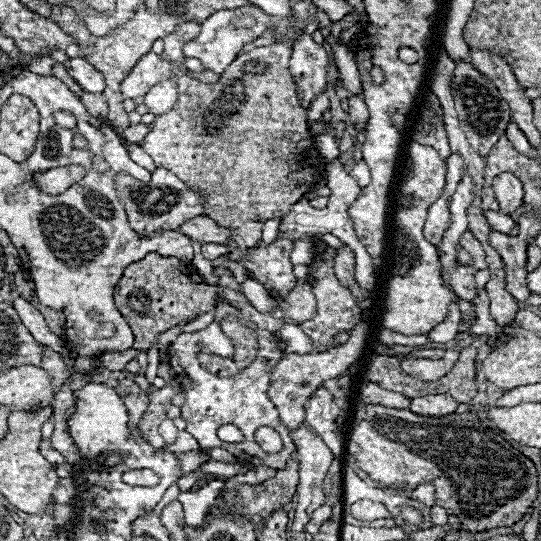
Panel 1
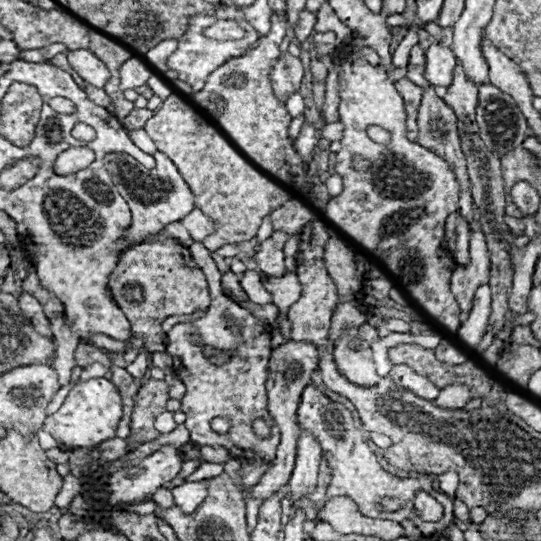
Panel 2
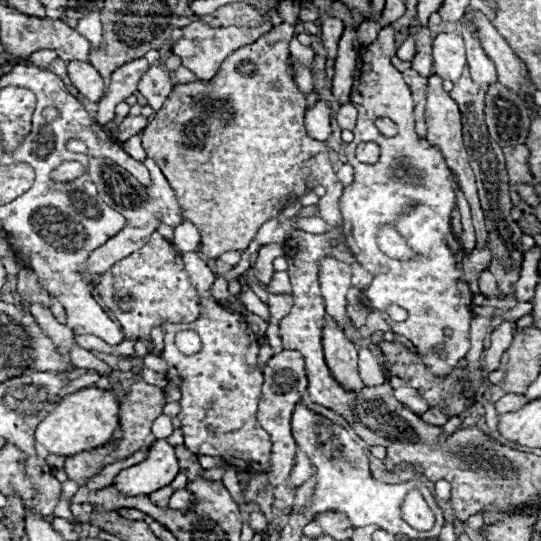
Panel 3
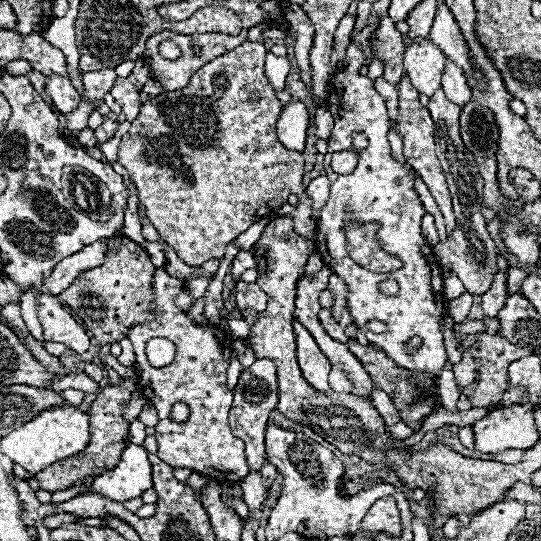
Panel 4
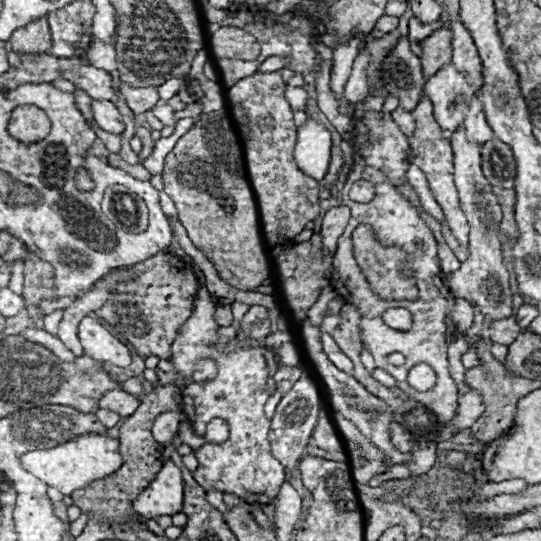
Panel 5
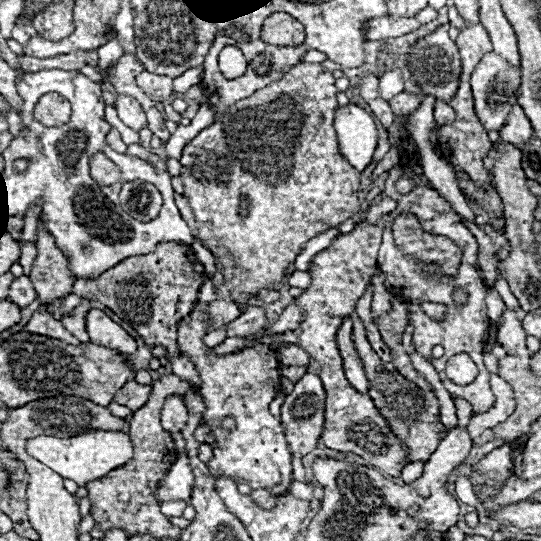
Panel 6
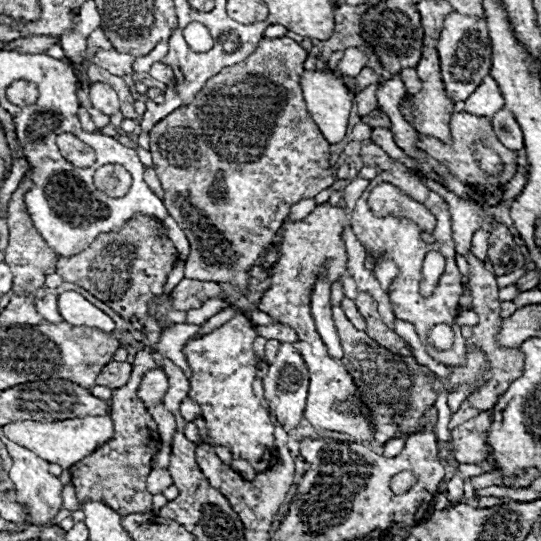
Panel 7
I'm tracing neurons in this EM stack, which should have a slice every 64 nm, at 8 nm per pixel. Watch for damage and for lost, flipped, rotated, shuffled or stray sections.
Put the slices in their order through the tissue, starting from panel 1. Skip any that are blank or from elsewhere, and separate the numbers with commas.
1, 2, 3, 4, 5, 6, 7

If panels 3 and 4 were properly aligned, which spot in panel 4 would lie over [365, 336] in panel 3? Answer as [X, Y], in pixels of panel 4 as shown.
[337, 346]

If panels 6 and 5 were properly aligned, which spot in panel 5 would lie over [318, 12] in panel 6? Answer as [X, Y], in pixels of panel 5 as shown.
[272, 23]

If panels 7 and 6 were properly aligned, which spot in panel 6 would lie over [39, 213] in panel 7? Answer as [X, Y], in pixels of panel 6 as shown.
[66, 230]

